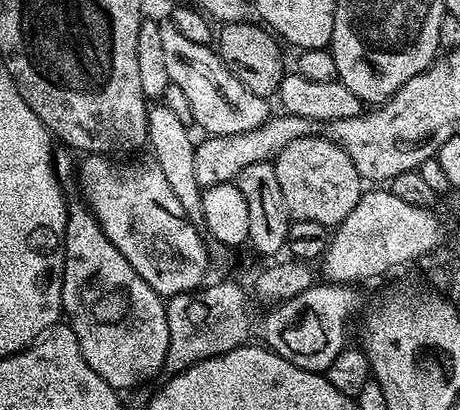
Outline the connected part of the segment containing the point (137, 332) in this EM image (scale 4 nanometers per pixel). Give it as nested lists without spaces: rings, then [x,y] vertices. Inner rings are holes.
[[[83,202],[68,204],[68,217],[62,245],[64,256],[64,276],[60,281],[60,302],[66,322],[78,338],[82,358],[112,388],[119,389],[120,383],[136,384],[139,380],[148,380],[164,367],[167,343],[170,331],[167,329],[167,310],[165,301],[142,277],[130,266],[130,262],[117,250],[114,242],[106,238],[102,226],[96,221],[92,209]]]

